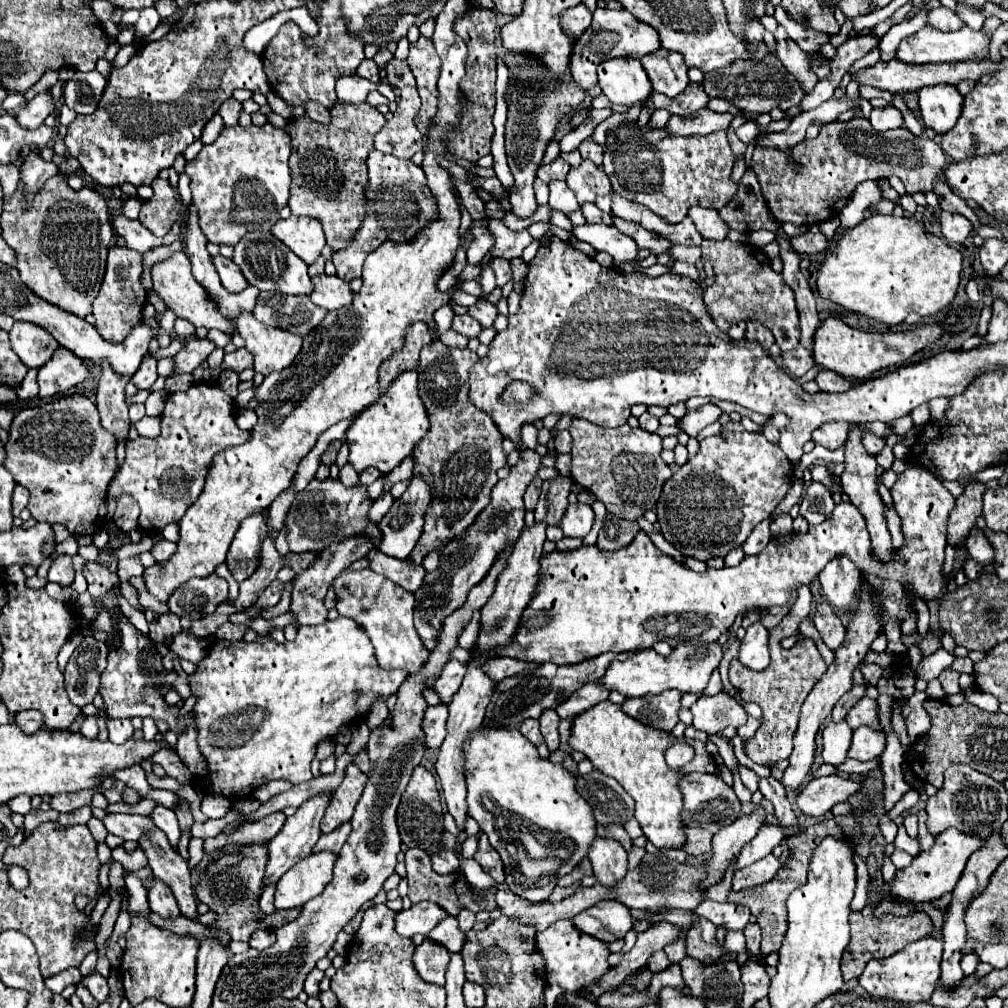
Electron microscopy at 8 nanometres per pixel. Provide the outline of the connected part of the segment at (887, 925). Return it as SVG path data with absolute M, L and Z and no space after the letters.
M851 912L849 916L851 925L851 945L849 951L843 953L843 961L841 961L841 971L843 971L843 979L857 979L861 975L861 971L865 969L869 959L879 959L879 957L889 957L895 951L899 951L901 947L909 945L911 941L917 941L921 937L927 937L931 931L931 919L927 913L915 913L911 917L895 917L895 915L885 915L881 919L865 919L861 912Z

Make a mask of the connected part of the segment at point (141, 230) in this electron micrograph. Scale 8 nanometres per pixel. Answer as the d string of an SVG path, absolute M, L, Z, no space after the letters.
M117 215L113 219L113 227L115 227L117 235L125 239L127 247L135 249L139 253L147 253L147 251L151 251L163 243L147 227L143 227L139 221L131 221L125 215Z

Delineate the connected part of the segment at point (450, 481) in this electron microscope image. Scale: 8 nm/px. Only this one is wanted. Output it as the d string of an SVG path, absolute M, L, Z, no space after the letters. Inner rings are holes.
M439 339L429 343L429 347L421 349L421 359L419 359L419 397L425 403L431 427L425 433L425 437L421 439L421 443L417 443L417 447L413 447L411 457L415 461L413 475L421 475L425 479L425 483L429 483L429 489L433 491L433 499L431 499L427 511L425 511L423 535L417 541L417 547L409 555L409 561L415 563L415 565L421 565L427 553L437 551L439 547L443 547L451 539L459 537L461 531L465 531L465 527L469 527L475 521L475 517L487 507L489 493L495 487L495 483L499 481L497 479L497 471L507 465L505 453L503 453L503 447L501 447L503 435L499 433L499 429L493 423L491 415L487 415L485 411L479 411L469 401L469 395L467 395L469 393L469 369L477 361L479 361L479 357L477 357L475 351L451 349L451 347L445 347Z

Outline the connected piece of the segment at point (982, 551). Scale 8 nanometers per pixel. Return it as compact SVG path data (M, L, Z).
M973 529L971 537L965 541L965 545L967 545L969 555L971 555L975 561L979 561L981 565L987 565L987 563L993 561L993 549L989 547L987 537L985 537L981 531Z

